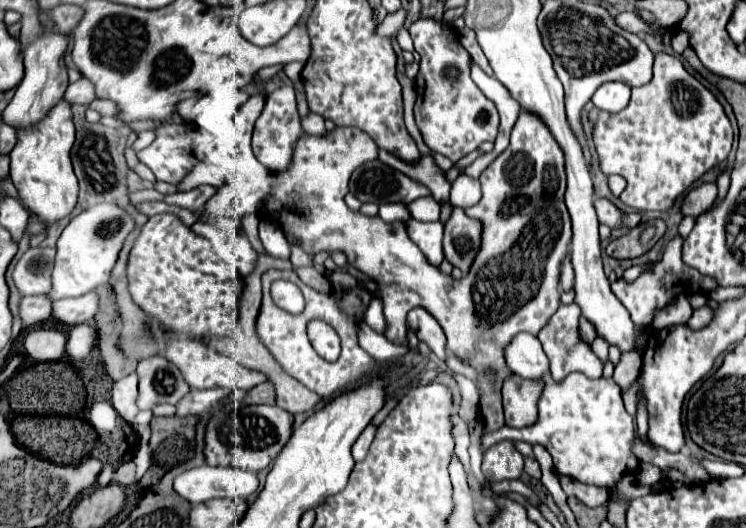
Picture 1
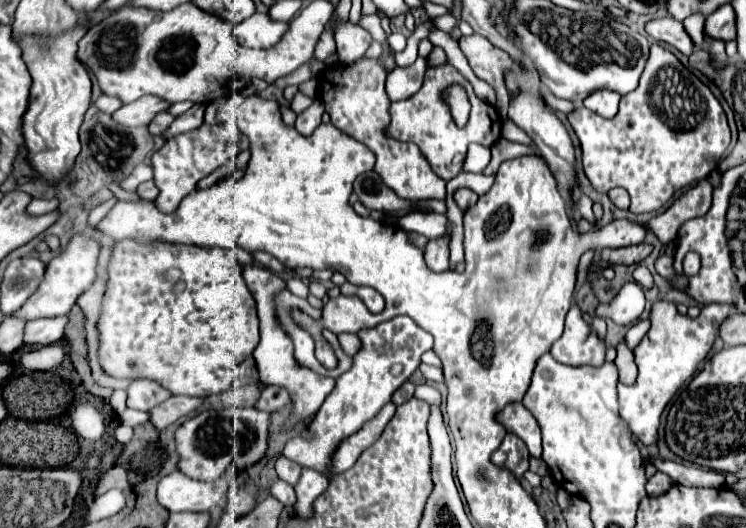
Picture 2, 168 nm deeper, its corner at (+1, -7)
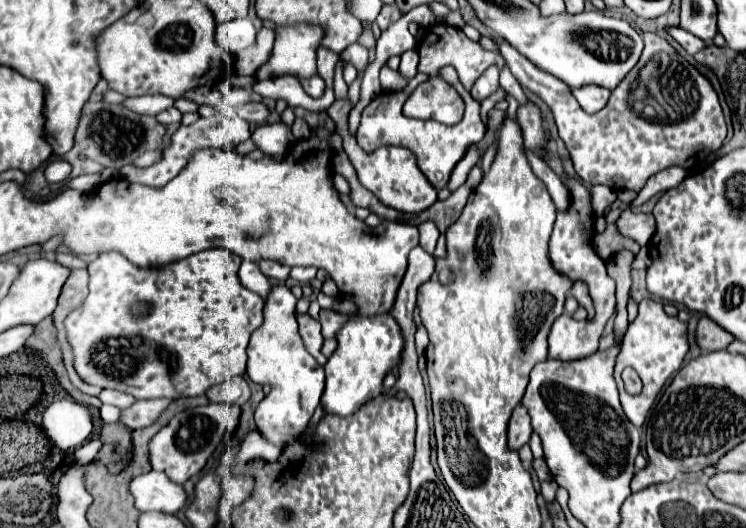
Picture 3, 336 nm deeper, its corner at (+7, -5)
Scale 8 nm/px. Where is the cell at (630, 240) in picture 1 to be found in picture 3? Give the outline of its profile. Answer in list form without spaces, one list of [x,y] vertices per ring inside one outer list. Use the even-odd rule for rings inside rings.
[[[608,225],[606,231],[594,239],[594,251],[604,259],[604,261],[610,261],[616,253],[620,251],[632,251],[634,255],[640,251],[640,245],[632,239],[626,239],[622,237],[614,225]]]

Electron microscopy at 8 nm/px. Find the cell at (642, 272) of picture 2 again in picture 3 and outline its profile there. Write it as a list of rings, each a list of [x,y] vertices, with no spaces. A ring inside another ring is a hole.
[[[644,299],[638,303],[638,317],[634,319],[634,323],[630,323],[630,327],[624,335],[624,343],[622,343],[622,349],[616,359],[616,367],[614,367],[614,379],[620,389],[620,403],[622,403],[626,417],[630,419],[630,423],[634,427],[640,429],[644,425],[646,415],[648,415],[650,407],[654,405],[660,389],[668,383],[670,377],[674,377],[678,373],[688,349],[690,349],[688,323],[682,323],[678,317],[666,315],[662,303],[656,299]],[[624,367],[632,367],[640,375],[644,387],[638,395],[628,395],[624,391],[622,379],[620,379],[620,373]]]

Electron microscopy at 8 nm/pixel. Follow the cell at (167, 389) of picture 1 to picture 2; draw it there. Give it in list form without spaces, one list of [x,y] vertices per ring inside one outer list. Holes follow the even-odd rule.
[[[148,379],[132,381],[130,387],[126,389],[126,393],[128,393],[126,405],[130,409],[138,409],[138,411],[150,411],[152,407],[156,407],[158,403],[162,403],[170,397],[170,391],[160,387],[156,381],[148,381]]]

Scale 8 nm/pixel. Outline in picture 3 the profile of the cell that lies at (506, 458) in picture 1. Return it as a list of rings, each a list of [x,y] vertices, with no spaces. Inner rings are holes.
[[[518,405],[508,423],[508,449],[520,451],[520,447],[528,443],[530,433],[532,433],[532,425],[530,425],[528,413],[524,411],[522,405]]]

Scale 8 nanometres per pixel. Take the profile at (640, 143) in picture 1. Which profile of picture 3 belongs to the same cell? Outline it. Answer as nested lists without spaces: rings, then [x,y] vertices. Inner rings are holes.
[[[656,33],[644,35],[646,47],[640,61],[620,87],[612,91],[608,105],[594,115],[580,109],[568,85],[532,67],[532,63],[504,43],[500,35],[492,35],[492,39],[518,83],[526,91],[536,93],[552,109],[574,169],[578,177],[590,185],[608,185],[614,191],[632,189],[638,193],[654,173],[672,165],[694,169],[722,147],[726,123],[716,91],[696,67]]]

